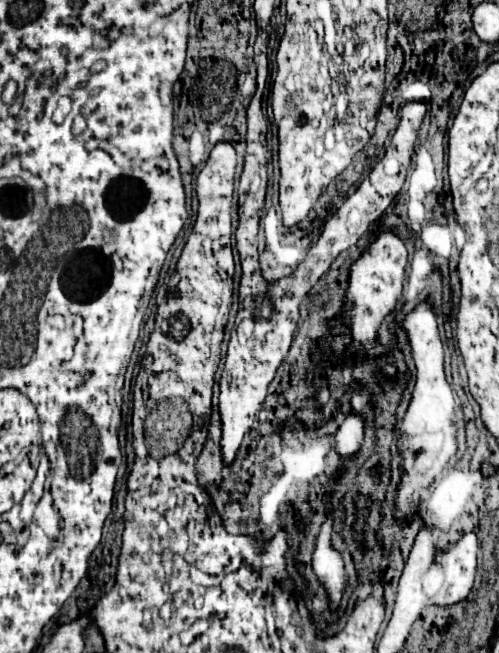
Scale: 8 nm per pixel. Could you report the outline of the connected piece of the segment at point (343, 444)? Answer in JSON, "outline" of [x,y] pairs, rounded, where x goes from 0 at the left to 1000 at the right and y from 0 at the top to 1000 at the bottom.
{"outline":[[[697,637],[689,649],[681,652],[681,662],[673,665],[673,689],[685,701],[709,698],[721,689],[729,668],[729,649],[721,637]]]}

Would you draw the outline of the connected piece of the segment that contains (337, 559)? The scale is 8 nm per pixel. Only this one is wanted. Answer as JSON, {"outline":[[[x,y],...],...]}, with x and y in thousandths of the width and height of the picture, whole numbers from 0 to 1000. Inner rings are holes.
{"outline":[[[653,796],[637,827],[633,827],[633,842],[625,851],[625,870],[637,888],[649,894],[665,928],[673,931],[681,922],[681,913],[689,907],[689,861],[681,845],[673,845],[661,836],[661,818],[665,818],[665,796]]]}

